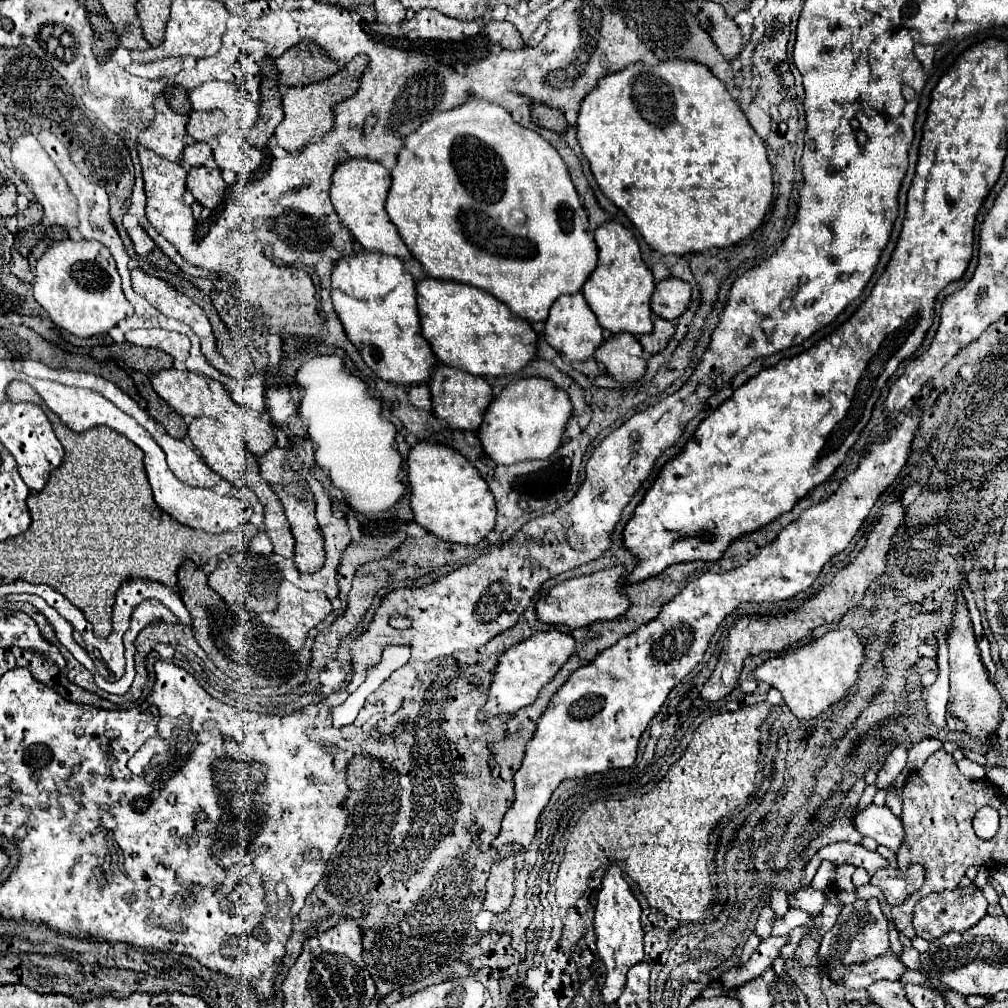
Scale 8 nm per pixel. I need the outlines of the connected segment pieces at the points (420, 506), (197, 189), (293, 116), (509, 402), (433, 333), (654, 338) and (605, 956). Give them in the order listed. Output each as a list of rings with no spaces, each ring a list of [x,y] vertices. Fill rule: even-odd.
[[[418,441],[406,459],[410,483],[410,507],[414,521],[444,541],[474,545],[492,529],[496,519],[494,497],[476,467],[448,445]]]
[[[192,167],[186,177],[186,189],[196,197],[202,207],[214,209],[222,201],[226,183],[220,175],[220,169]]]
[[[356,55],[344,69],[340,69],[338,73],[334,73],[332,77],[328,77],[324,81],[310,83],[310,85],[304,85],[304,87],[288,87],[282,95],[284,119],[276,127],[276,133],[274,133],[278,145],[292,153],[292,151],[298,151],[300,147],[304,147],[310,139],[326,135],[332,129],[332,123],[334,123],[332,107],[338,101],[352,97],[358,91],[360,77],[362,77],[362,71],[364,71],[366,65],[368,65],[368,55]]]
[[[526,377],[508,383],[498,397],[492,399],[478,429],[478,439],[486,455],[498,465],[514,465],[528,459],[546,459],[560,447],[564,425],[572,417],[568,395],[552,381],[542,377]]]
[[[424,277],[416,283],[422,337],[444,365],[480,377],[500,377],[520,371],[536,355],[532,325],[514,315],[488,291],[460,283]]]
[[[656,317],[656,319],[654,319],[654,329],[652,329],[652,333],[640,335],[638,341],[640,341],[640,345],[642,345],[642,349],[644,349],[646,353],[654,355],[654,353],[658,353],[658,351],[662,351],[662,349],[666,347],[666,343],[668,343],[668,339],[674,335],[674,331],[676,331],[676,325],[674,325],[672,321],[666,321],[666,319],[662,319],[662,317]]]
[[[612,865],[606,875],[602,877],[602,887],[596,893],[596,911],[594,911],[594,931],[596,931],[596,945],[598,955],[606,965],[606,987],[602,997],[606,1003],[614,1003],[626,985],[626,973],[632,965],[644,959],[644,931],[640,927],[640,905],[638,899],[632,895],[630,885],[622,879],[622,871],[618,865]]]

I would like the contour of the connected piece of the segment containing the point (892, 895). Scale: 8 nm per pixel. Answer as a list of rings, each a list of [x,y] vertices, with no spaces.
[[[912,863],[906,871],[890,865],[884,869],[878,869],[872,875],[870,883],[878,885],[884,891],[886,901],[890,905],[900,905],[906,899],[906,895],[912,895],[912,891],[918,891],[922,887],[924,873],[926,869],[920,863]]]

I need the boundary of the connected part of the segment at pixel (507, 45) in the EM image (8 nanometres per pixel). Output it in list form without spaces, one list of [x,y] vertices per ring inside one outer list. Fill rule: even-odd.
[[[492,19],[486,23],[484,31],[492,43],[502,45],[504,49],[522,49],[524,47],[522,35],[510,21],[494,21]]]

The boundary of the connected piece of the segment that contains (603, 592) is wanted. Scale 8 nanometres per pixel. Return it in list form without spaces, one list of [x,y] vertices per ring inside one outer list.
[[[610,567],[592,575],[582,575],[566,579],[552,587],[552,595],[540,597],[536,601],[536,619],[546,625],[562,625],[568,629],[578,629],[594,621],[616,619],[628,609],[628,597],[618,591],[618,579],[622,577],[622,567]]]

